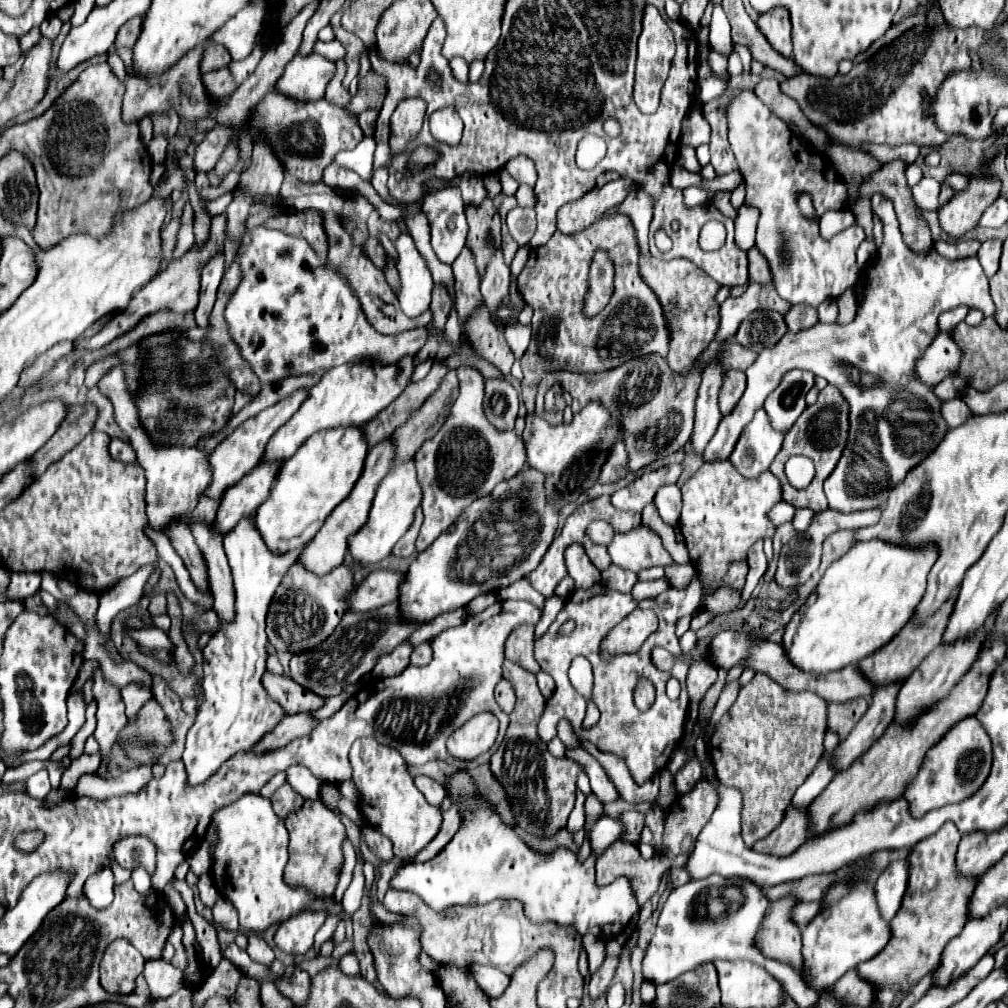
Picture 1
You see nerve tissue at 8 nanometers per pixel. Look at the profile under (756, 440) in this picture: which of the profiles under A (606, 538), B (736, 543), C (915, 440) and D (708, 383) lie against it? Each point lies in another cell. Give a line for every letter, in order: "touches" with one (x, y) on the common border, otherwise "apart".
A: apart
B: touches (741, 473)
C: touches (742, 431)
D: apart

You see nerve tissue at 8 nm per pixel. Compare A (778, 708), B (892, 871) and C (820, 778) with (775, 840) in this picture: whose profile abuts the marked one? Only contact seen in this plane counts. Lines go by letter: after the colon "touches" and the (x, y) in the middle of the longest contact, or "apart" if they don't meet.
A: touches (772, 829)
B: apart
C: touches (797, 808)

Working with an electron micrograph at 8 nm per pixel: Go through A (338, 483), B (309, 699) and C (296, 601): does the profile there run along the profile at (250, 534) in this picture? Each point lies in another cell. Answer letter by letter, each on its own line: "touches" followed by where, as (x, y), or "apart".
A: touches (267, 546)
B: touches (269, 694)
C: touches (272, 601)

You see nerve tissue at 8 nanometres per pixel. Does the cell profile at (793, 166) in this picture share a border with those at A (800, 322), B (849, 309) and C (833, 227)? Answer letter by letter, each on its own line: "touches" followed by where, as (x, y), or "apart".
A: touches (804, 304)
B: touches (844, 291)
C: touches (821, 216)

